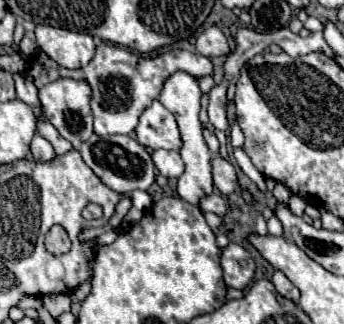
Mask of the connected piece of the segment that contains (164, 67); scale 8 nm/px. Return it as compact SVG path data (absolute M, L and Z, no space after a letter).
M96 40L96 56L84 68L78 70L62 68L54 60L50 60L44 52L38 52L36 56L30 58L28 70L24 74L38 88L50 84L58 76L88 80L92 86L94 132L98 136L112 136L112 134L132 134L138 124L138 116L160 96L160 88L164 86L164 80L168 80L168 76L180 70L188 72L194 78L204 78L214 74L212 60L202 54L194 54L188 50L170 50L158 56L140 56L126 48L106 44L102 40Z

